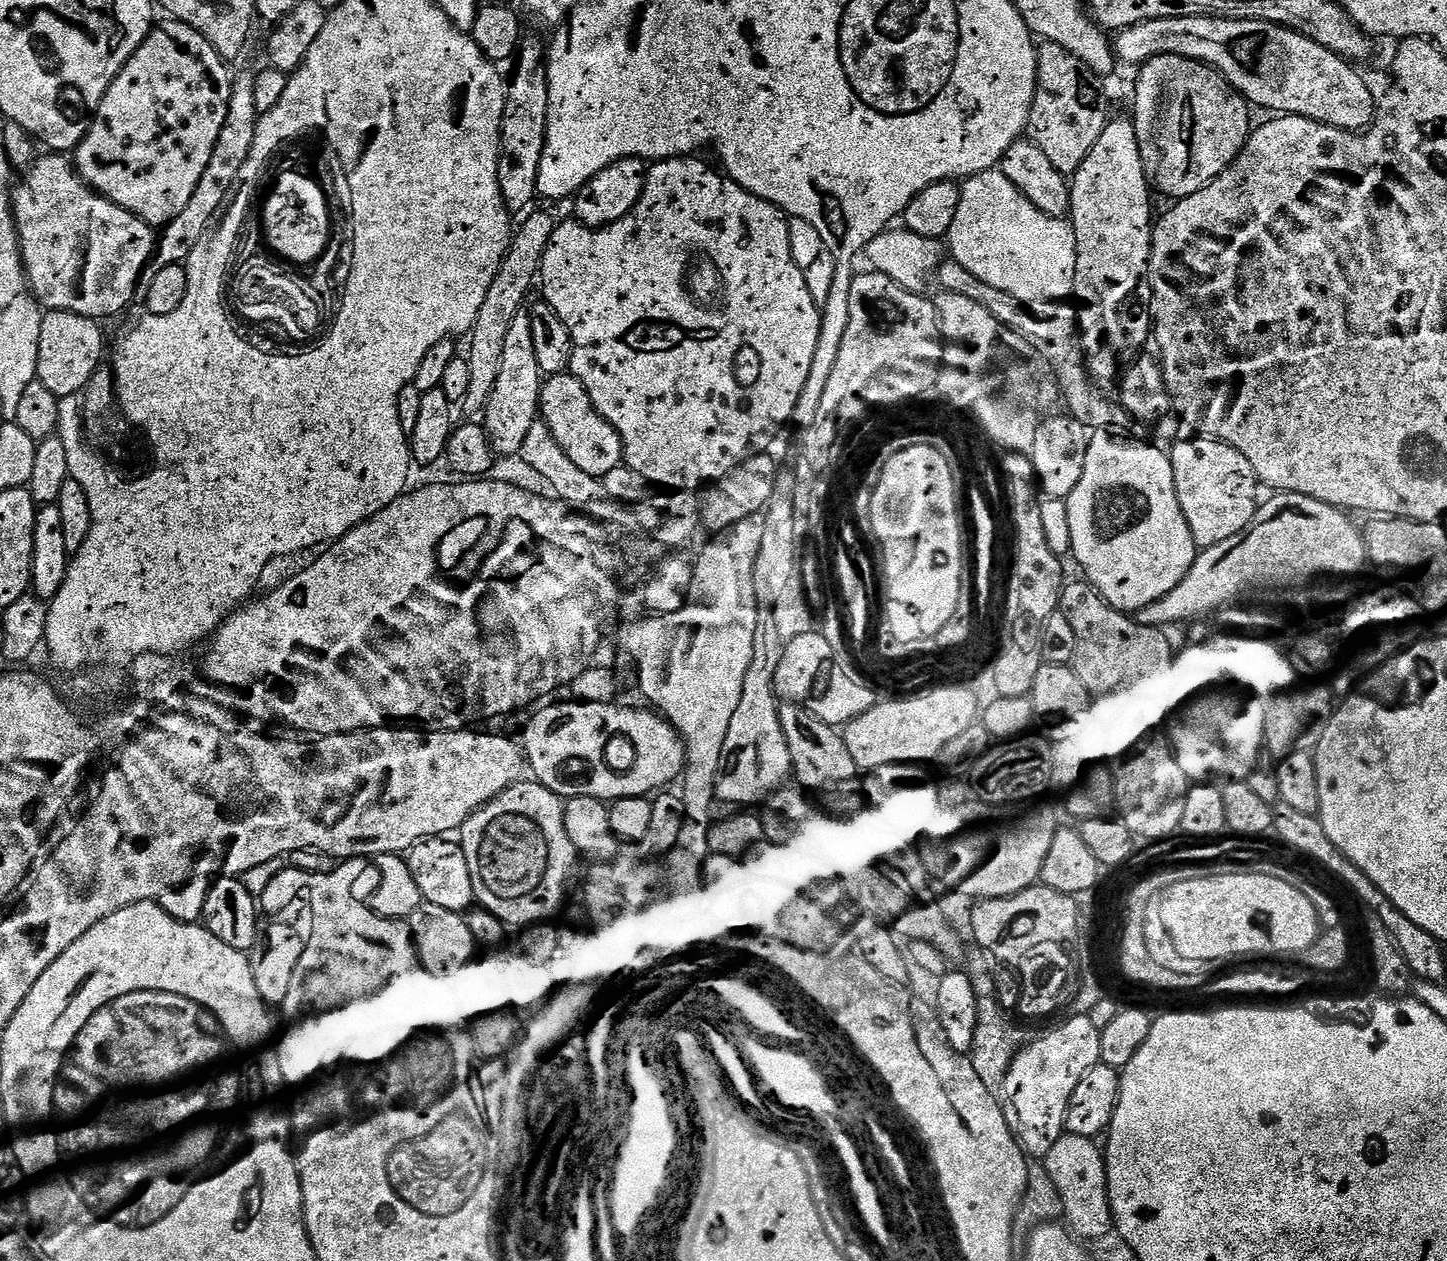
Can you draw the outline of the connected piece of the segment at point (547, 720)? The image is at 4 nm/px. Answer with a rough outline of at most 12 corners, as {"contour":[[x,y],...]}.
{"contour":[[552,704],[524,728],[526,764],[561,798],[611,802],[681,779],[664,716]]}

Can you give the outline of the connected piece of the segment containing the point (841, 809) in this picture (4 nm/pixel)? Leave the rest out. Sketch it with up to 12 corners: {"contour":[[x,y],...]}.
{"contour":[[784,702],[794,780],[832,814],[856,814],[862,780],[843,735]]}

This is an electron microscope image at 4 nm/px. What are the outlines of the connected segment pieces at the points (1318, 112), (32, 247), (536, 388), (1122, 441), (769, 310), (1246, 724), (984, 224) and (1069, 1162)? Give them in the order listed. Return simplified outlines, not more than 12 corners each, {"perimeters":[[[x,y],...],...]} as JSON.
{"perimeters":[[[1204,17],[1121,29],[1114,51],[1205,63],[1253,107],[1363,131],[1344,57],[1292,28]],[[67,155],[12,190],[45,309],[97,322],[140,288],[153,225]],[[518,310],[482,413],[497,457],[519,457],[540,416],[532,310]],[[1096,432],[1067,502],[1072,556],[1138,613],[1198,549],[1171,455]],[[695,155],[557,223],[543,303],[623,463],[767,453],[821,309],[785,213]],[[1220,688],[1170,724],[1192,782],[1244,782],[1264,748],[1262,702]],[[998,168],[961,183],[951,259],[1027,304],[1072,296],[1071,223]],[[1065,1134],[1042,1158],[1081,1241],[1114,1232],[1095,1139]]]}

